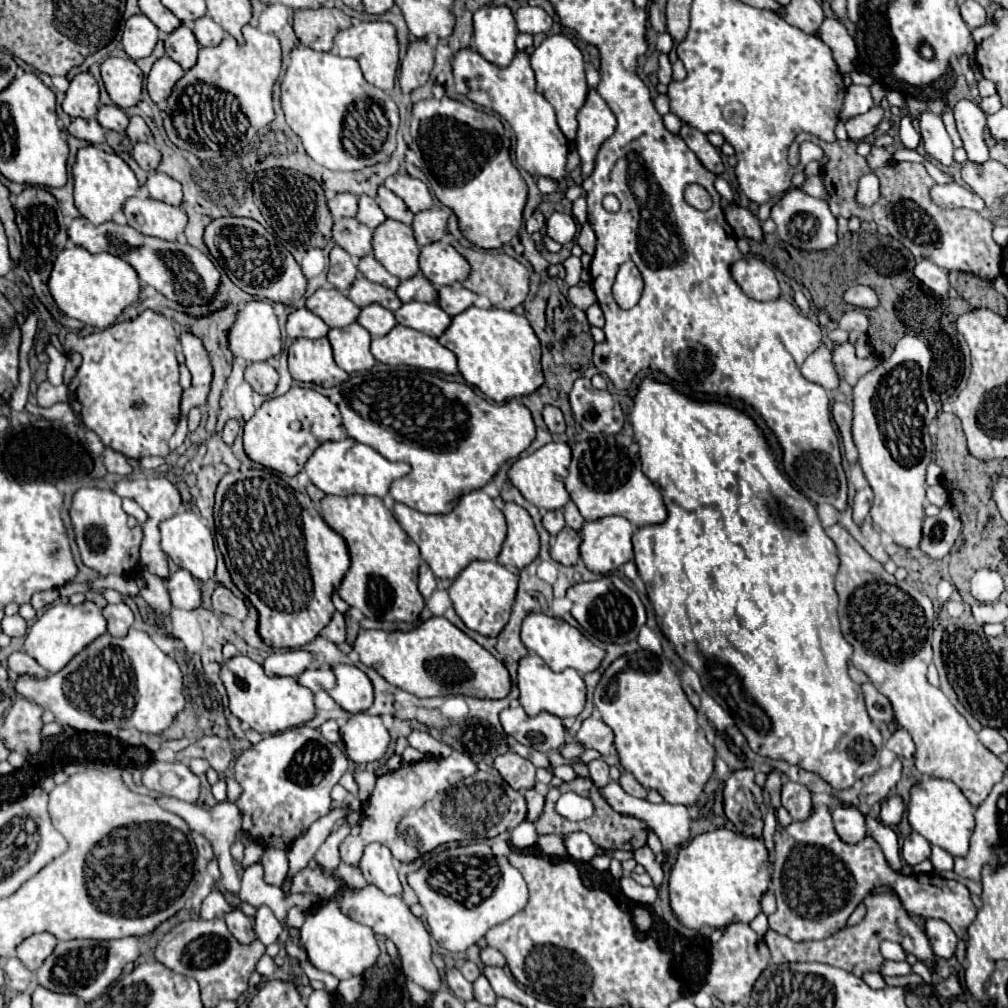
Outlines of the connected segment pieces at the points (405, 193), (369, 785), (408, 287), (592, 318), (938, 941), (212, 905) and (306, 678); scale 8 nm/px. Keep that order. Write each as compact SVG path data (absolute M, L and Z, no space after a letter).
M392 174L390 178L386 178L386 188L392 190L396 196L400 196L404 200L404 204L416 214L420 210L432 208L432 196L430 190L424 182L420 182L418 178L412 178L408 174Z
M356 770L354 774L356 782L358 782L358 796L360 800L366 800L372 794L372 788L376 786L376 774L374 772L366 772L366 770Z
M420 272L408 280L400 280L394 292L402 302L412 302L412 300L434 302L436 300L436 288Z
M592 304L592 306L586 310L586 316L588 316L588 322L590 322L592 326L598 326L598 328L604 326L604 314L602 314L602 310L600 310L598 304Z
M926 920L926 936L928 936L936 956L950 958L954 954L958 938L944 920Z
M214 890L210 892L204 902L202 902L202 908L200 908L200 918L204 920L214 920L214 918L222 918L226 912L230 910L230 904L226 902L224 894Z
M308 668L300 678L298 682L306 688L310 688L312 692L318 692L318 690L332 690L336 686L336 678L334 678L334 672L330 670L320 670L320 668Z

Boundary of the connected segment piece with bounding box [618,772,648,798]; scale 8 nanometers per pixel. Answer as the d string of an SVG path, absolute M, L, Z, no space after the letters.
M624 772L618 782L622 784L622 788L624 788L630 796L636 796L636 798L646 798L646 796L648 796L648 790L646 790L630 772Z

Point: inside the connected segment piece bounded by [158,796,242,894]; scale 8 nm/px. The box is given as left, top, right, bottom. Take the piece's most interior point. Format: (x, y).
(219, 825)

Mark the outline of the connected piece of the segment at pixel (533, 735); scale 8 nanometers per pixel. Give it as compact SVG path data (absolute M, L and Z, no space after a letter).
M510 706L500 712L504 732L514 736L520 744L540 752L558 750L566 742L566 728L558 716L540 712L536 718L528 716L522 706Z

